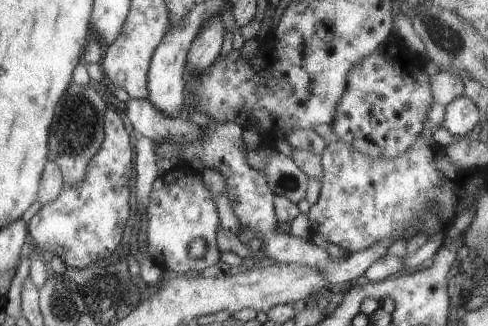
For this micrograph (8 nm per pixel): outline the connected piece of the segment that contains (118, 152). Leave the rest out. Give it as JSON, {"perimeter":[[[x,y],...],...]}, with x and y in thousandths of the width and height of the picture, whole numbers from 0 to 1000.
{"perimeter":[[[225,331],[213,334],[213,433],[205,448],[205,457],[195,469],[195,479],[180,497],[180,512],[176,515],[176,531],[172,534],[172,549],[158,571],[129,571],[125,592],[117,598],[117,607],[111,617],[98,620],[82,635],[82,641],[64,666],[59,678],[59,690],[55,696],[57,718],[64,724],[66,742],[72,748],[72,764],[82,773],[105,770],[115,788],[123,791],[123,801],[135,819],[150,822],[174,822],[174,813],[180,807],[191,807],[199,798],[211,798],[221,804],[232,794],[230,776],[244,752],[248,739],[248,721],[252,721],[252,706],[256,699],[256,684],[260,678],[260,666],[264,666],[264,555],[268,555],[268,543],[273,543],[273,488],[268,488],[268,451],[264,451],[264,420],[260,414],[260,402],[256,402],[256,390],[252,390],[248,365],[240,359],[238,340]]]}

